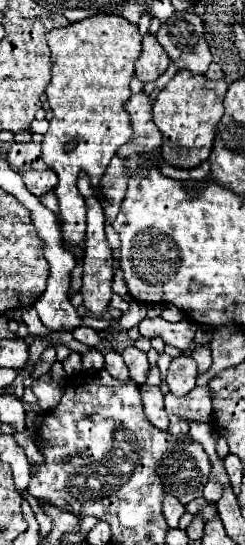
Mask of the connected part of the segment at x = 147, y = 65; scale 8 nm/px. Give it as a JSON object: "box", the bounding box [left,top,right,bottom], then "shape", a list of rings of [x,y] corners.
{"box":[135,33,169,83],"shape":[[[151,33],[143,35],[143,51],[141,57],[135,61],[137,79],[141,79],[143,83],[155,81],[159,75],[165,73],[167,67],[169,67],[169,57],[165,49],[159,45],[157,37]]]}

